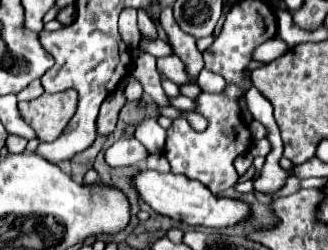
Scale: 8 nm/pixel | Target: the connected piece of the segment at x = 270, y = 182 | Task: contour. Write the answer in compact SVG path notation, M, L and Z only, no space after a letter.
M263 97L263 125L267 129L267 139L271 143L271 151L261 169L261 175L255 179L255 191L265 191L265 193L275 195L285 187L285 183L291 175L279 165L279 161L283 157L283 141L279 135L279 127L273 119L273 107L265 97Z

